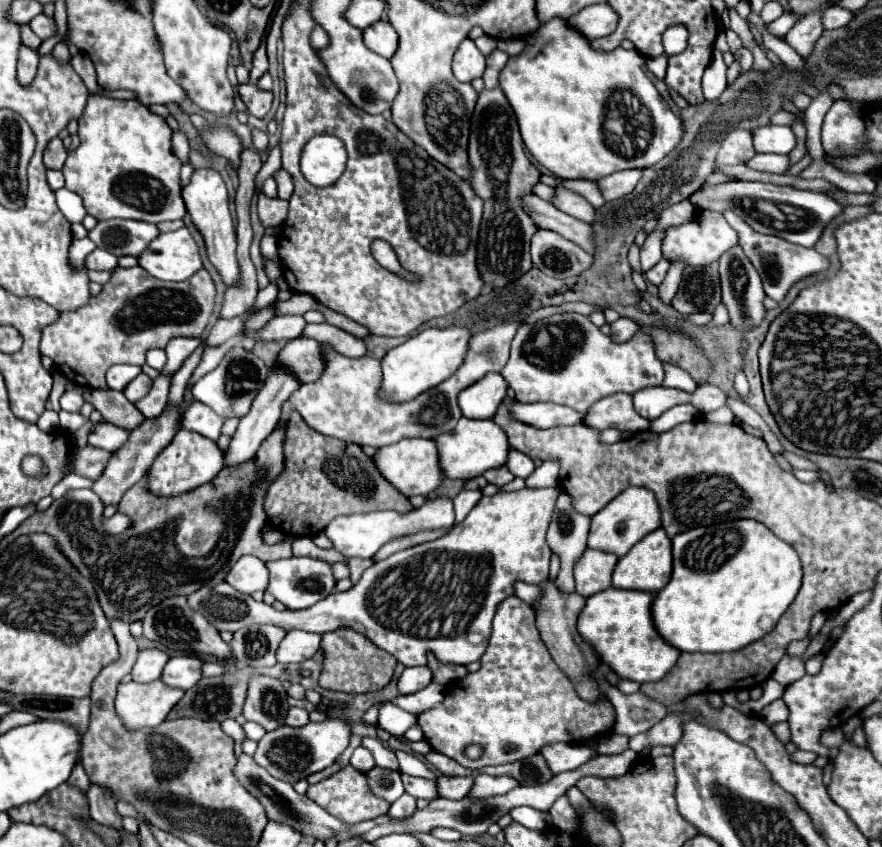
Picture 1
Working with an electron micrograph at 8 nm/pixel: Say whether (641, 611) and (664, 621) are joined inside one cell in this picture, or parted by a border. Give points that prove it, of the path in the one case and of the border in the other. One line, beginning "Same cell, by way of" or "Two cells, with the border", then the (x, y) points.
Two cells, with the border (654, 594), (651, 613), (655, 629), (669, 645), (682, 652)

